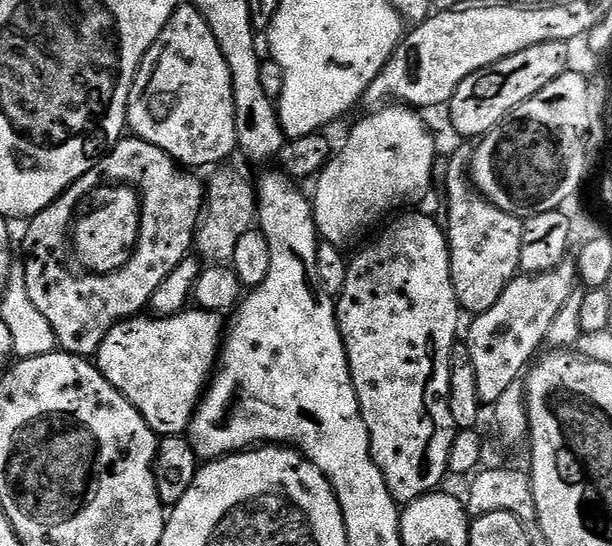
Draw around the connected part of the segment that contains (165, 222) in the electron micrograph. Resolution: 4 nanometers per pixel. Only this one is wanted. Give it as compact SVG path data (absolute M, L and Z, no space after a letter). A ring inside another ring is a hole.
M129 135L112 147L111 152L103 157L99 167L82 174L82 178L75 180L61 196L54 198L54 202L50 202L46 210L27 221L28 229L24 232L22 291L27 294L30 302L34 302L38 314L42 314L46 322L50 322L50 330L54 330L59 351L69 352L71 356L95 357L98 346L102 346L102 340L106 338L108 331L118 322L141 315L151 305L154 290L158 290L158 285L168 277L170 270L174 270L178 262L189 259L196 242L196 229L200 226L200 214L204 211L206 184L196 176L199 175L195 171L177 164L174 158L170 158L166 150L158 150L158 146ZM102 181L131 186L140 193L140 233L136 248L127 264L123 264L116 272L103 274L81 270L70 251L70 229L74 217L88 197L101 187Z

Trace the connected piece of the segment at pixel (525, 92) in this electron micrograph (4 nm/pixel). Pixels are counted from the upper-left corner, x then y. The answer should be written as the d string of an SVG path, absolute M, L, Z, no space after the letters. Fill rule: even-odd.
M546 42L542 46L530 46L530 50L522 50L518 54L510 54L510 58L502 58L494 62L486 70L478 70L458 86L452 96L451 104L447 105L446 113L452 119L452 128L460 136L476 136L482 138L502 118L506 118L522 102L534 98L542 86L554 82L566 71L564 64L568 56L564 53L564 44Z

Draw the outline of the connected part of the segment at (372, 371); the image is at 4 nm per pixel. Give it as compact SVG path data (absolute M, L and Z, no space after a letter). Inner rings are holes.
M412 210L409 216L397 215L392 225L373 242L369 248L364 248L355 257L348 261L348 273L346 274L346 286L342 286L342 294L335 297L336 321L340 324L342 342L346 350L346 358L350 366L350 378L356 391L356 397L360 403L360 413L366 422L366 430L372 447L372 457L382 470L382 478L386 478L386 486L390 494L395 498L397 504L407 506L412 501L427 496L429 492L435 492L441 487L444 476L449 475L448 458L450 446L457 434L457 426L454 418L450 418L450 406L448 395L450 394L450 370L452 369L452 358L457 351L456 331L460 328L460 316L462 309L458 298L454 294L454 282L450 274L450 250L448 249L448 238L445 229L432 216L423 216L422 213Z

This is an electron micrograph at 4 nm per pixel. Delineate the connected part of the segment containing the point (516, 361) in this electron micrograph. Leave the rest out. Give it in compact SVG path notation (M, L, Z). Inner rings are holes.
M572 258L562 261L554 270L537 276L517 274L510 286L502 290L502 298L498 298L490 310L475 313L471 317L466 354L470 362L474 362L481 405L495 406L498 398L502 398L502 394L506 394L506 390L510 390L510 386L527 373L545 347L550 322L554 322L558 310L562 310L566 298L570 298L577 284L578 264Z

